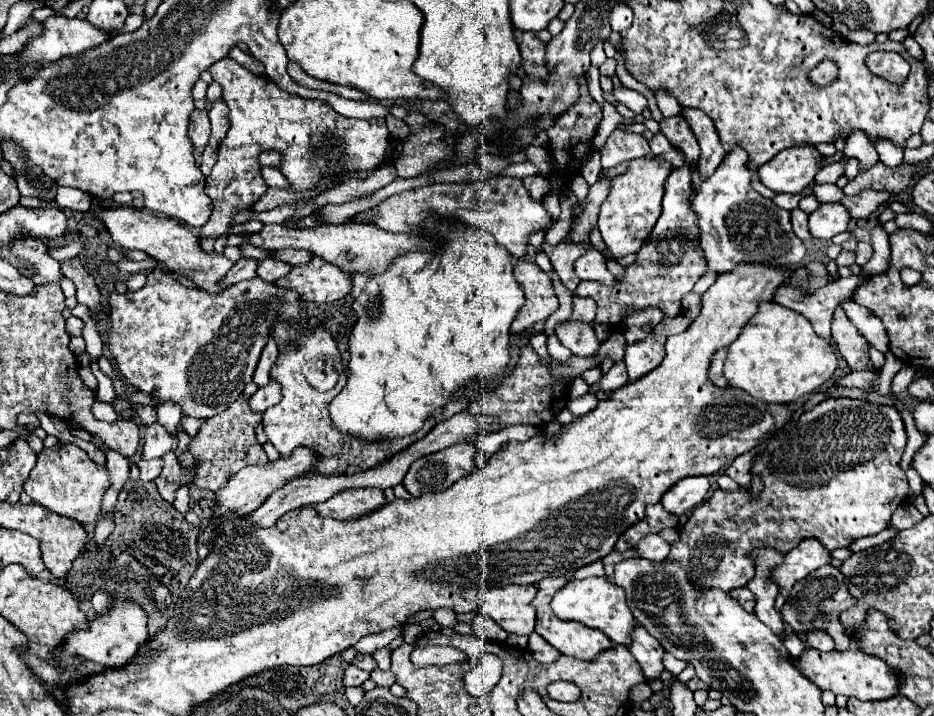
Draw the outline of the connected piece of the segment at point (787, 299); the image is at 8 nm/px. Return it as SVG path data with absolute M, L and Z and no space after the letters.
M849 276L819 288L819 292L803 292L801 288L793 288L793 284L785 278L783 284L775 290L773 300L805 316L819 336L831 340L833 310L841 304L841 300L847 300L847 296L851 296L859 284L859 276Z

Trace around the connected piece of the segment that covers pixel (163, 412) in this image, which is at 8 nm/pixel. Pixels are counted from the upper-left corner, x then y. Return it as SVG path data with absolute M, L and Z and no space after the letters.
M161 402L157 404L157 414L159 414L159 424L163 424L167 430L175 432L177 430L177 424L181 420L181 406L175 404L175 402Z

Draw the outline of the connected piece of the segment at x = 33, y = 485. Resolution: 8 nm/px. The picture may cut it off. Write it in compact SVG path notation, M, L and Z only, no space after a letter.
M79 446L71 450L51 448L43 450L37 456L37 464L25 482L25 494L31 496L33 502L49 508L51 512L73 518L81 524L91 524L101 512L101 502L109 486L111 480L107 474L107 466L97 466Z

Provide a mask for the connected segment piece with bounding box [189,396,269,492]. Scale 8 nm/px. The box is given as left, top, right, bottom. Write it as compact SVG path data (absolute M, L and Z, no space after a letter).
M239 396L225 412L203 420L199 434L191 440L189 450L199 460L197 476L193 482L197 488L217 492L219 488L223 488L223 484L227 484L233 472L239 472L245 466L263 466L269 462L263 446L255 438L255 428L261 422L263 414L255 414L247 402L249 400L245 396Z

